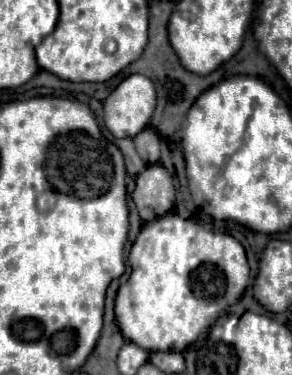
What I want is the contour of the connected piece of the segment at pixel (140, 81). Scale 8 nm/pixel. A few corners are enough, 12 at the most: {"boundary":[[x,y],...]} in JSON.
{"boundary":[[131,74],[103,102],[115,138],[133,138],[155,110],[155,86]]}

